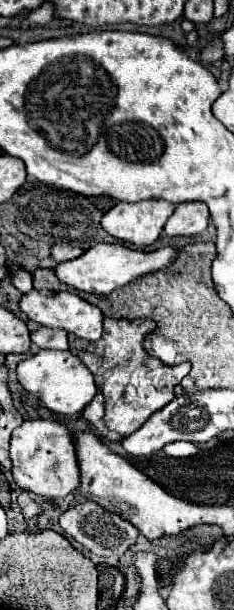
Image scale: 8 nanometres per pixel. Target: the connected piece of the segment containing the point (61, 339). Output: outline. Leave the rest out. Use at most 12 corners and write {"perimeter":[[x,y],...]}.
{"perimeter":[[38,328],[30,340],[38,348],[68,350],[62,328]]}

